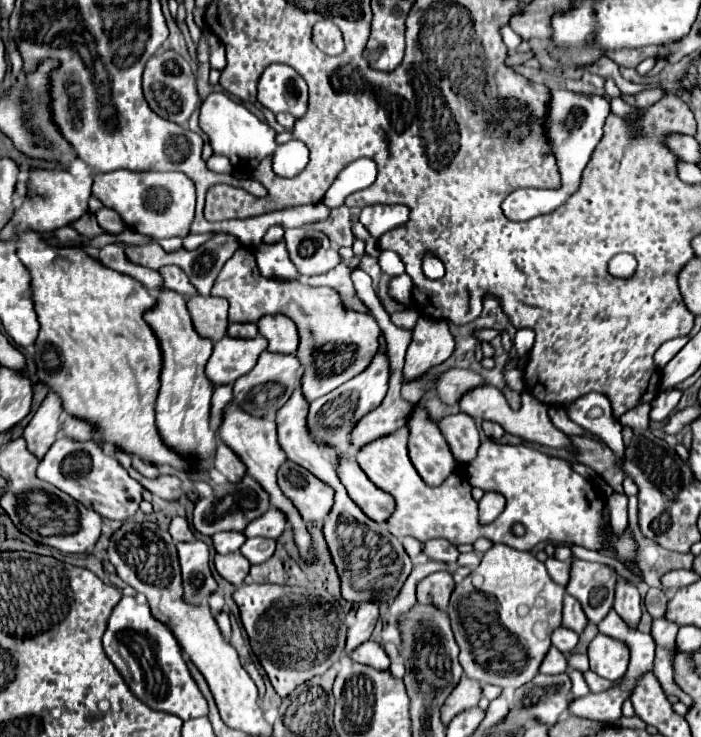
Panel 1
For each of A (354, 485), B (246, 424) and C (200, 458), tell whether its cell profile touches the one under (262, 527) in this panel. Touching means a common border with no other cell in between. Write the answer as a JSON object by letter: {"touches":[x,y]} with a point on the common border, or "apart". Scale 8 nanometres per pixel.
{"A":"apart","B":{"touches":[281,511]},"C":"apart"}

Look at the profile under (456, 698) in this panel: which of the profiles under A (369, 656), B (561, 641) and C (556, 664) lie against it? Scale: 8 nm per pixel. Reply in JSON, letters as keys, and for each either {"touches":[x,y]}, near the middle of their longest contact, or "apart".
{"A":"apart","B":"apart","C":"apart"}

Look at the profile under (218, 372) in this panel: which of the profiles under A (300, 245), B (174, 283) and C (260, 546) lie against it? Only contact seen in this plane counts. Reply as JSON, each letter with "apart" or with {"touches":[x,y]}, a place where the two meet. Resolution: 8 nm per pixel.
{"A":"apart","B":"apart","C":"apart"}

